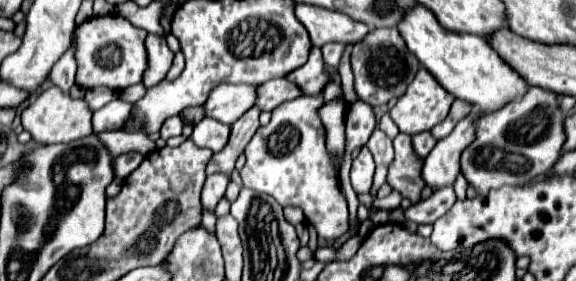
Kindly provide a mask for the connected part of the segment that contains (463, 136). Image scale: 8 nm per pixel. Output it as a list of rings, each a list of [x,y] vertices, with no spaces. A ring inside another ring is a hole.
[[[472,113],[462,119],[456,129],[436,143],[430,155],[422,165],[422,181],[432,189],[442,189],[446,185],[454,185],[460,173],[460,153],[466,145],[474,141],[474,119],[482,113]]]

